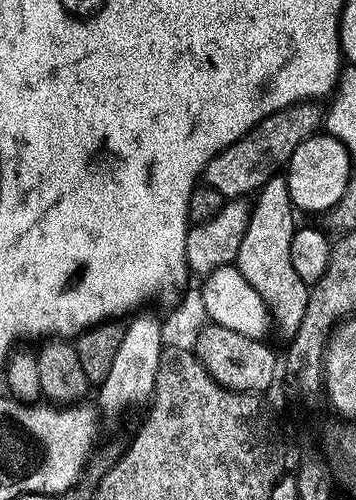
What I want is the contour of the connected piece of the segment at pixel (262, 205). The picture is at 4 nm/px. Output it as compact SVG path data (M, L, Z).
M285 176L271 177L269 183L262 186L256 200L250 210L248 227L244 231L244 243L240 243L236 267L266 304L270 320L276 329L278 325L283 338L289 339L294 336L300 323L304 323L304 311L308 311L310 289L292 268L290 244L296 228L296 210L290 204L290 192Z

